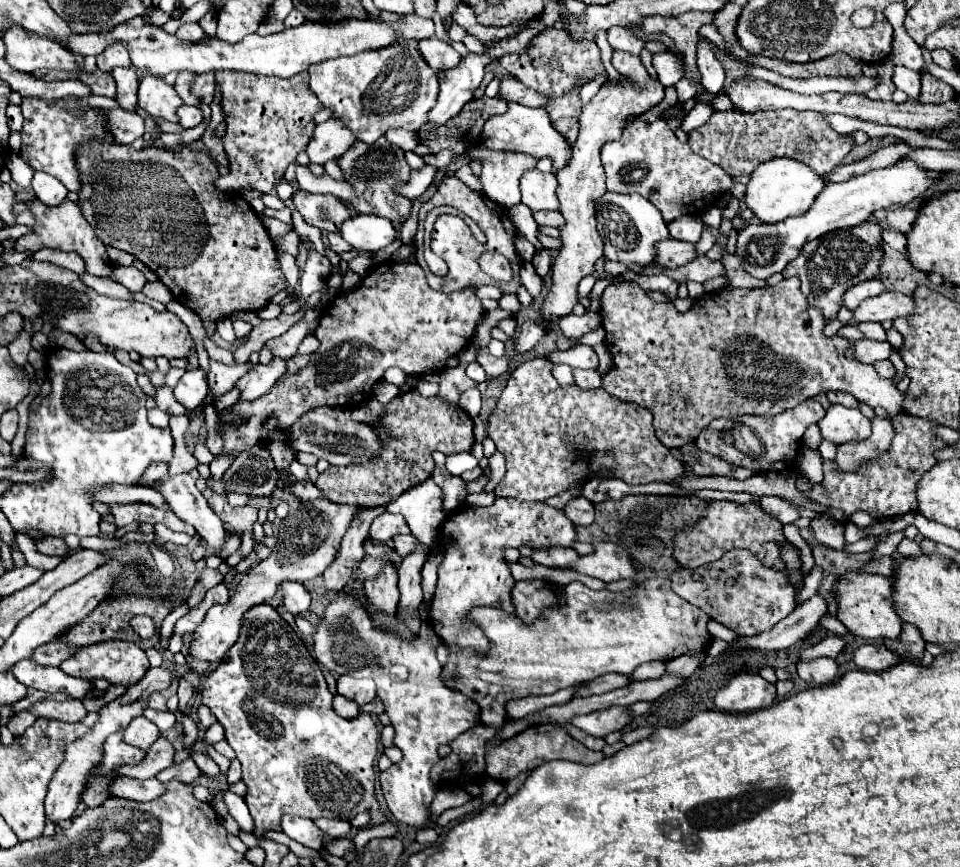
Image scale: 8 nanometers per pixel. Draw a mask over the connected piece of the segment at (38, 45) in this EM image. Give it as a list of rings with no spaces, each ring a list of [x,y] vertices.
[[[10,25],[4,27],[2,31],[2,41],[6,45],[6,55],[4,59],[10,59],[10,65],[20,69],[20,71],[30,71],[30,69],[58,69],[62,71],[78,71],[78,61],[76,57],[66,51],[58,41],[50,41],[42,35],[34,35],[30,31],[26,31],[20,25]]]

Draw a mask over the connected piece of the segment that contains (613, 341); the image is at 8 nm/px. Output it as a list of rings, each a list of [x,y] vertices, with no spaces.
[[[790,277],[790,279],[782,279],[780,283],[772,285],[772,287],[762,287],[762,289],[732,289],[732,287],[724,287],[720,291],[714,293],[706,293],[702,299],[698,299],[698,303],[688,311],[688,313],[678,313],[672,301],[666,303],[656,303],[654,299],[648,297],[648,293],[636,285],[636,283],[620,283],[620,285],[608,285],[606,291],[602,293],[602,307],[600,307],[600,317],[602,317],[602,327],[606,331],[606,347],[614,357],[614,371],[610,371],[608,375],[602,377],[602,389],[610,395],[614,395],[620,401],[632,401],[640,407],[646,407],[652,411],[654,415],[654,431],[656,437],[662,445],[666,447],[684,447],[694,443],[694,439],[698,437],[698,433],[708,427],[710,421],[718,419],[718,417],[738,417],[738,415],[772,415],[772,413],[782,413],[786,409],[792,409],[794,405],[798,405],[804,399],[816,397],[822,391],[846,391],[852,393],[858,401],[868,403],[870,407],[884,407],[888,411],[890,417],[904,413],[904,399],[908,397],[906,391],[900,391],[898,385],[892,379],[884,379],[880,377],[872,365],[860,363],[860,361],[850,361],[844,357],[844,351],[848,347],[848,339],[842,337],[830,337],[826,339],[822,335],[822,329],[826,325],[826,319],[822,317],[822,313],[816,307],[810,307],[806,303],[806,297],[800,291],[800,283],[798,279]]]

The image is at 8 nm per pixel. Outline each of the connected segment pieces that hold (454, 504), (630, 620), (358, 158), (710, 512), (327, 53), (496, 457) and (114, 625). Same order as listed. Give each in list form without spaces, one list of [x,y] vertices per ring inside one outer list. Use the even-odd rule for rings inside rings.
[[[434,467],[431,478],[442,489],[442,511],[444,513],[450,513],[452,509],[458,509],[460,503],[466,503],[468,487],[462,477],[450,475],[444,467]]]
[[[666,577],[642,581],[640,589],[632,593],[612,593],[608,589],[594,591],[580,581],[566,585],[564,591],[566,603],[560,607],[550,607],[550,611],[546,611],[546,615],[542,615],[542,619],[532,625],[524,625],[516,615],[508,615],[492,607],[474,609],[470,617],[484,629],[486,637],[492,643],[488,655],[474,655],[474,651],[460,651],[456,647],[448,647],[450,661],[442,669],[442,677],[446,679],[446,683],[450,683],[450,687],[462,691],[466,697],[480,705],[484,725],[502,729],[502,725],[506,723],[504,705],[510,699],[556,693],[574,683],[592,681],[594,677],[600,677],[604,673],[630,675],[638,665],[646,661],[668,661],[686,653],[700,653],[706,651],[710,643],[710,635],[706,631],[706,621],[710,617],[702,609],[674,595],[670,579]]]
[[[386,137],[378,139],[374,145],[366,145],[362,141],[356,141],[342,157],[340,157],[340,169],[344,171],[344,179],[356,189],[358,197],[352,201],[344,201],[348,209],[356,209],[358,213],[372,213],[390,219],[394,225],[402,223],[410,215],[412,201],[394,193],[394,183],[408,181],[410,167],[404,159],[404,151],[390,143]]]
[[[710,501],[702,519],[694,525],[678,529],[674,535],[674,559],[684,569],[696,569],[700,565],[720,559],[730,549],[746,549],[754,553],[766,567],[774,571],[784,571],[786,565],[780,559],[778,543],[784,541],[782,523],[762,511],[760,505],[740,505],[732,501]]]
[[[406,15],[402,23],[374,23],[366,21],[350,21],[350,23],[302,23],[292,29],[284,29],[276,35],[248,35],[240,43],[226,43],[216,37],[206,37],[198,43],[180,41],[174,35],[166,33],[156,25],[144,23],[142,17],[134,17],[122,25],[116,25],[108,33],[88,33],[88,35],[72,35],[70,49],[76,55],[98,55],[114,43],[122,39],[130,43],[130,59],[132,65],[144,71],[146,75],[164,77],[170,71],[192,71],[192,73],[208,73],[208,71],[244,71],[256,75],[276,75],[276,77],[292,77],[300,71],[306,71],[310,65],[342,57],[342,55],[356,55],[366,49],[382,49],[396,41],[396,33],[402,33],[406,39],[428,39],[434,35],[434,21],[422,19],[418,15]]]
[[[496,451],[488,461],[490,461],[490,467],[492,467],[492,477],[485,485],[484,491],[493,491],[496,489],[496,485],[502,481],[504,473],[506,473],[506,459],[504,459],[504,455],[500,451]]]
[[[120,595],[120,597],[108,597],[104,599],[96,609],[94,609],[94,615],[88,615],[84,621],[76,623],[74,627],[66,629],[58,641],[66,643],[68,647],[82,647],[82,645],[92,645],[92,643],[100,643],[100,641],[108,641],[108,639],[124,639],[124,641],[134,641],[140,645],[140,649],[146,651],[147,649],[154,647],[159,641],[160,628],[162,625],[162,619],[166,617],[166,607],[162,605],[162,599],[152,599],[152,597],[144,597],[144,595]],[[134,615],[148,615],[152,617],[155,623],[155,635],[150,640],[140,639],[132,627],[130,627],[130,619]]]

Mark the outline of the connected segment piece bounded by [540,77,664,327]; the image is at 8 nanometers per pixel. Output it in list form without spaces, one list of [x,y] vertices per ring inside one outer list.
[[[622,77],[620,83],[610,81],[608,85],[602,85],[600,91],[594,95],[592,103],[582,109],[580,115],[580,131],[578,139],[572,145],[572,157],[558,171],[558,199],[560,199],[560,213],[566,219],[566,225],[560,227],[560,241],[562,249],[558,257],[552,263],[552,289],[546,295],[542,315],[544,319],[540,321],[544,327],[550,317],[564,317],[572,313],[572,307],[578,301],[576,289],[578,283],[584,275],[590,275],[594,271],[594,263],[604,255],[604,243],[602,237],[596,229],[596,201],[606,193],[604,185],[604,169],[600,163],[600,149],[608,141],[616,141],[622,131],[626,129],[624,125],[630,119],[636,119],[650,107],[658,105],[664,99],[664,87],[656,81],[650,79],[646,87],[634,87],[626,77]]]

